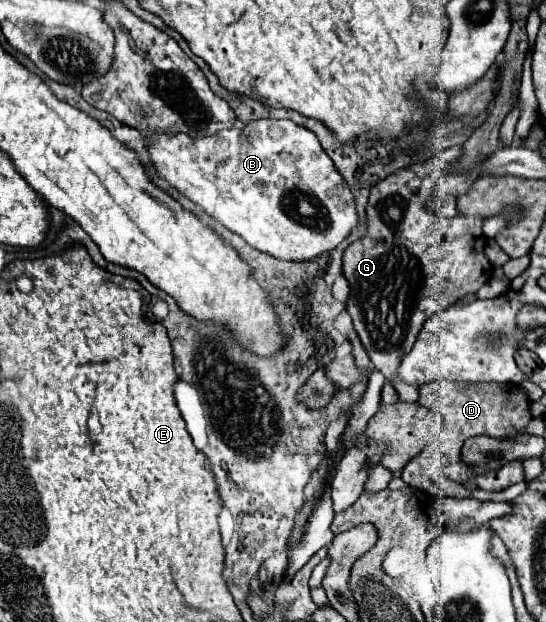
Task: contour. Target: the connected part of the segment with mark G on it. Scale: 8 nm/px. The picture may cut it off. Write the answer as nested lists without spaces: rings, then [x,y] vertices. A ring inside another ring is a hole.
[[[440,156],[396,170],[378,182],[368,196],[366,234],[364,238],[352,242],[342,256],[342,272],[350,284],[346,312],[352,316],[360,342],[370,354],[374,366],[376,354],[406,354],[414,346],[422,324],[430,316],[454,304],[462,296],[476,292],[490,278],[490,262],[484,254],[486,236],[482,234],[480,214],[470,214],[466,206],[458,206],[458,216],[453,218],[428,210],[428,204],[438,196],[434,190],[434,164],[438,162],[442,162]]]

